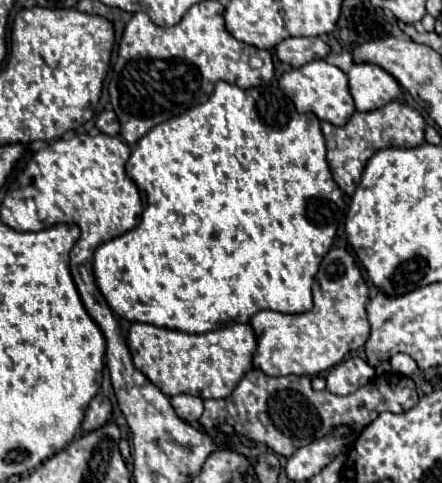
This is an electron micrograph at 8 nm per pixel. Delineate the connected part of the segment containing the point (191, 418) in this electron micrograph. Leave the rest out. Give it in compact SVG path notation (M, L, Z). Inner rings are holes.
M175 395L171 397L171 405L181 419L187 423L197 423L203 415L203 401L193 395Z

